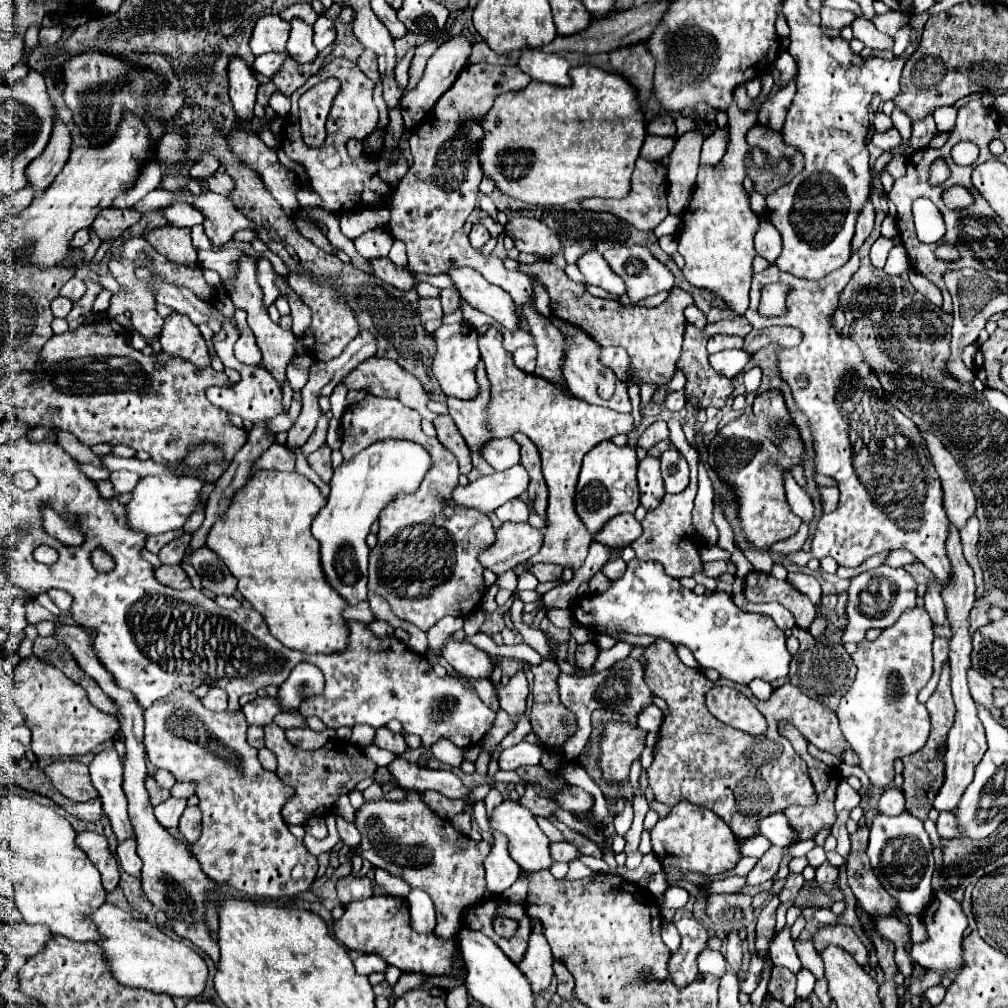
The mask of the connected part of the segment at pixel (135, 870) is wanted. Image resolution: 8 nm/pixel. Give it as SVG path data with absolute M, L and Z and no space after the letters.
M136 840L118 844L118 858L122 862L124 872L128 872L134 878L140 878L140 874L142 874L142 860L136 854Z

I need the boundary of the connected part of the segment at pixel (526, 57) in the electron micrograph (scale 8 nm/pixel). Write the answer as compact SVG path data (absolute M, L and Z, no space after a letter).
M524 50L518 64L532 80L554 84L554 86L570 86L572 78L568 74L570 64L566 58L558 54L546 54L538 50Z

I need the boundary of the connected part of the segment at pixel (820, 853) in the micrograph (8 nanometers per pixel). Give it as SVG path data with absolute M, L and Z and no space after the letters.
M816 846L816 848L812 848L808 854L806 854L806 860L808 860L808 864L810 866L814 866L814 868L818 868L824 860L826 860L826 854L824 854L824 848L820 848L820 846Z

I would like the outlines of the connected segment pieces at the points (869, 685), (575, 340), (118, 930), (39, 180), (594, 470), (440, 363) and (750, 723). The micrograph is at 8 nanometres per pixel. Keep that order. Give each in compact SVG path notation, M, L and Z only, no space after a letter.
M914 606L902 612L898 622L882 630L874 642L858 642L852 654L858 672L836 708L836 716L844 738L860 756L860 768L874 786L888 786L894 780L894 762L922 748L930 734L930 716L916 696L932 676L932 640L934 624L928 612Z
M552 318L552 324L558 326L558 330L564 334L564 340L566 340L566 362L564 362L564 374L566 374L566 386L568 390L588 402L588 404L596 404L596 406L606 406L606 408L612 408L616 412L632 412L632 404L630 404L630 398L628 398L628 386L622 384L612 370L604 368L600 362L598 362L598 352L600 352L600 346L582 330L578 330L576 326L570 326L568 322L562 322L562 320L556 320Z
M104 904L98 912L94 912L94 922L106 938L98 942L98 946L108 954L110 968L118 982L124 986L142 986L158 994L180 998L196 998L202 994L208 976L206 962L184 942L172 940L156 926L148 924L146 920L136 920L112 904Z
M54 118L54 134L50 138L50 146L38 156L26 170L28 184L34 188L34 196L40 196L60 174L70 154L70 132L60 118Z
M600 442L584 456L576 490L576 510L590 532L600 530L602 522L608 522L614 514L634 512L640 506L636 468L638 468L638 456L636 448L632 446L616 446L612 442Z
M442 324L434 336L436 336L436 356L432 370L444 394L460 400L474 400L480 390L476 382L476 364L480 362L476 330L466 324Z
M714 686L706 692L706 706L720 722L748 734L762 734L766 720L758 708L738 690L730 686Z

